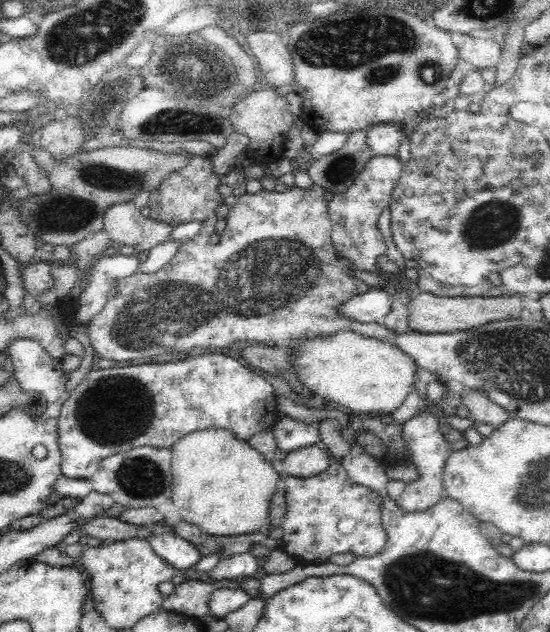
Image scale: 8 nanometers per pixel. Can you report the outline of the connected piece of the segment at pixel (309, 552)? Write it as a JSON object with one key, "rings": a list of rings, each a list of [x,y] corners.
{"rings":[[[330,456],[329,467],[318,475],[299,478],[279,472],[279,479],[286,485],[286,513],[281,524],[284,537],[280,541],[280,548],[299,563],[324,564],[331,555],[348,552],[356,557],[372,557],[384,547],[387,536],[381,518],[381,497],[369,487],[352,482],[340,461]]]}

